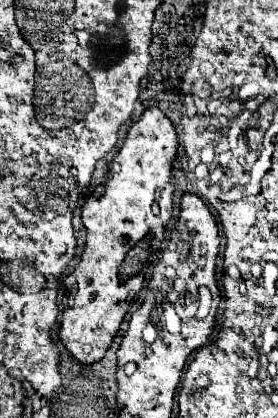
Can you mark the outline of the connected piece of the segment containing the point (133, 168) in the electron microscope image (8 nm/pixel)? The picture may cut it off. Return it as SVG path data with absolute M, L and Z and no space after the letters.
M150 105L144 115L140 117L138 123L134 123L128 131L128 137L122 145L122 149L116 153L114 161L120 165L120 171L112 173L108 177L108 183L104 181L102 185L102 193L92 193L84 207L82 207L82 221L86 225L86 247L82 253L82 259L78 263L78 267L64 277L64 285L66 291L70 293L72 305L66 305L64 309L64 317L62 317L62 325L60 325L60 339L66 345L66 349L70 351L70 355L82 363L94 363L98 359L104 357L106 349L110 347L114 335L118 333L118 327L124 319L124 315L128 313L130 305L134 303L134 299L138 297L140 289L142 289L142 281L126 281L122 283L118 271L120 265L124 261L124 257L128 255L128 251L140 241L144 239L146 233L154 235L154 243L152 249L160 249L162 241L164 241L164 227L166 223L172 219L172 205L174 205L174 183L172 183L172 163L176 157L176 149L178 149L178 137L176 137L176 129L172 125L172 121L160 111L158 105Z

